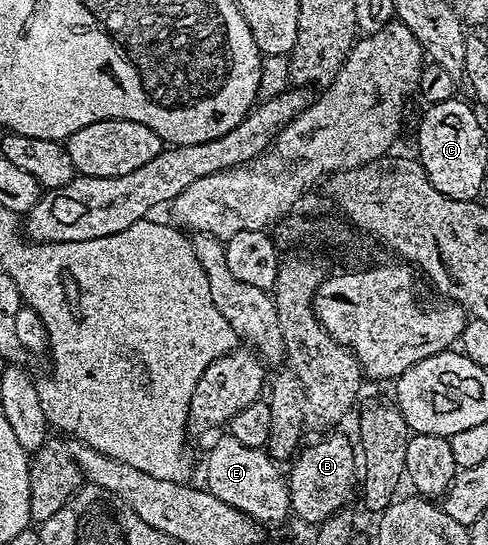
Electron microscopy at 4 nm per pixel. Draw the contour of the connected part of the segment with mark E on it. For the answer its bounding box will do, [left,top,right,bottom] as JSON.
[205,433,291,524]

